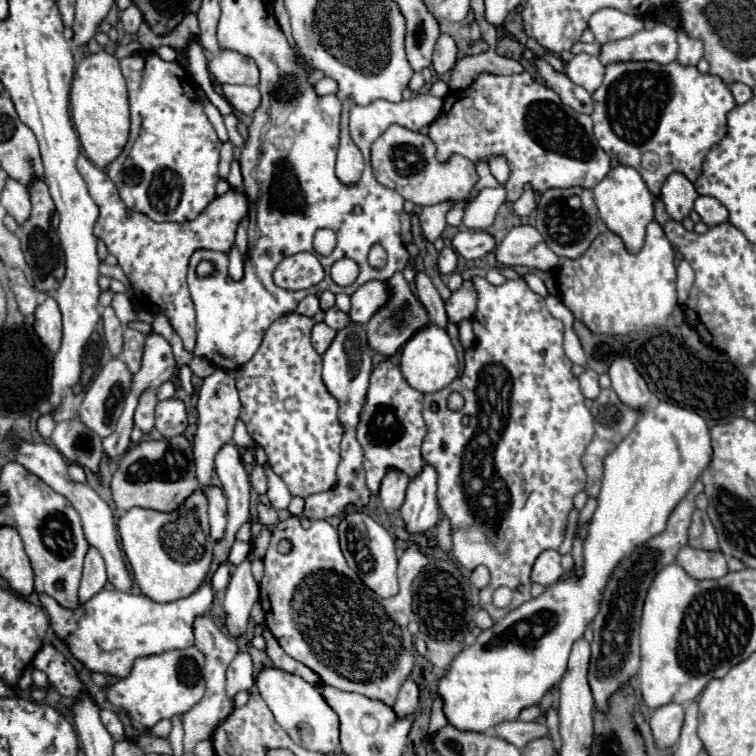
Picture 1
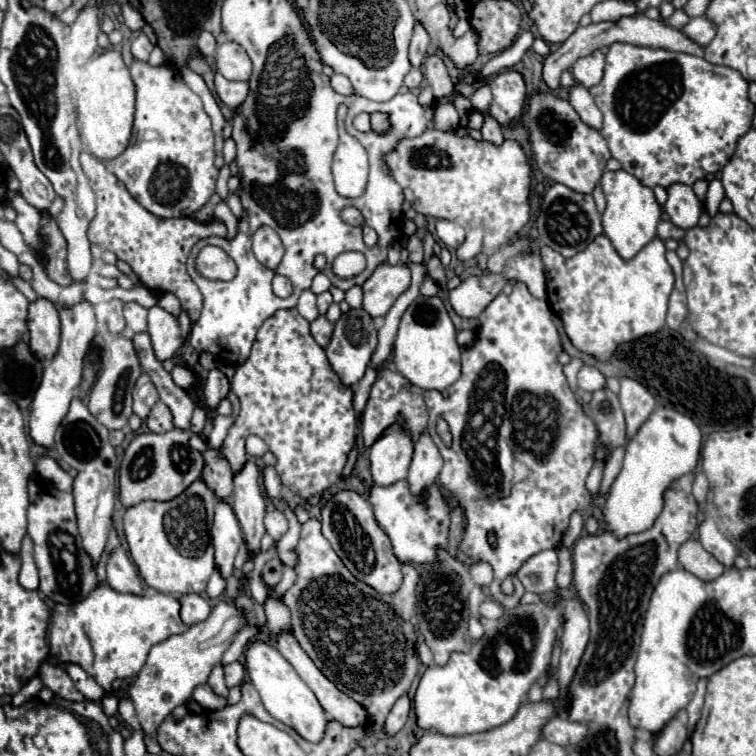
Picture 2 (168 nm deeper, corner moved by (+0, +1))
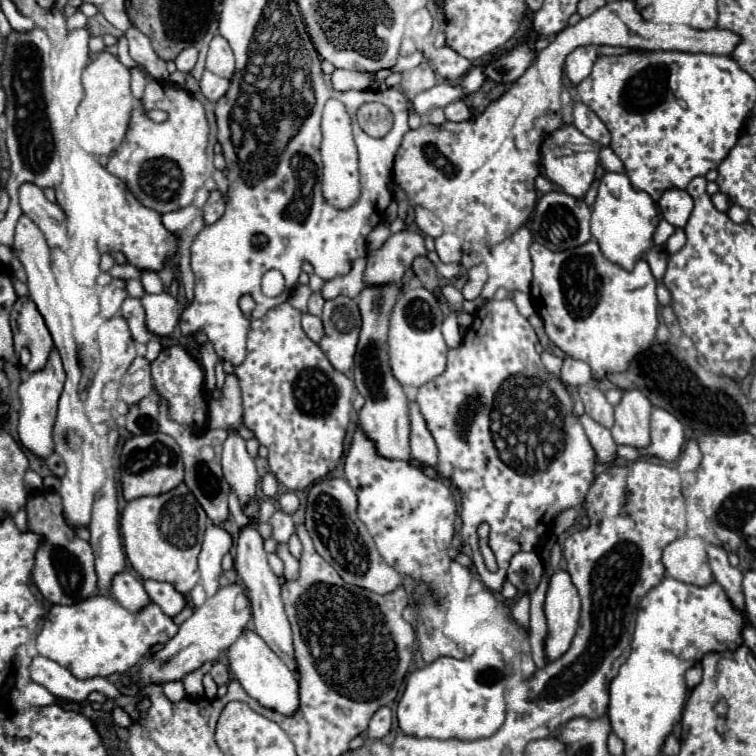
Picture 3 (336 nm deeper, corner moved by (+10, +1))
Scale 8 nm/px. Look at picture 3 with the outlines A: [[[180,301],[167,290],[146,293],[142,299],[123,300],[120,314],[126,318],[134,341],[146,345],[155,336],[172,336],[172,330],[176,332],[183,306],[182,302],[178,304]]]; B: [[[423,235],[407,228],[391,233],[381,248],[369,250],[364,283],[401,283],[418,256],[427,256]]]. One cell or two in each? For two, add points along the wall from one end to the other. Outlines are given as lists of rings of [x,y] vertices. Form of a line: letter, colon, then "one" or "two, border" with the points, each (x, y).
A: two, border (141, 299), (140, 301), (145, 312), (146, 326), (156, 335)
B: one

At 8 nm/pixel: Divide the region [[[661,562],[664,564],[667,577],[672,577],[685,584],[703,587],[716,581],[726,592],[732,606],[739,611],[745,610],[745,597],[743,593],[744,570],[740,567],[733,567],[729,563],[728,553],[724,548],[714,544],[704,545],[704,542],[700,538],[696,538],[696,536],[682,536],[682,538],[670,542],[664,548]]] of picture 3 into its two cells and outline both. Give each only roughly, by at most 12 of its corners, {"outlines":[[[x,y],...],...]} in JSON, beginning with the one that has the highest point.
{"outlines":[[[682,536],[662,551],[665,575],[713,582],[704,542]],[[705,545],[713,581],[736,610],[745,610],[744,570],[729,563],[728,553]]]}

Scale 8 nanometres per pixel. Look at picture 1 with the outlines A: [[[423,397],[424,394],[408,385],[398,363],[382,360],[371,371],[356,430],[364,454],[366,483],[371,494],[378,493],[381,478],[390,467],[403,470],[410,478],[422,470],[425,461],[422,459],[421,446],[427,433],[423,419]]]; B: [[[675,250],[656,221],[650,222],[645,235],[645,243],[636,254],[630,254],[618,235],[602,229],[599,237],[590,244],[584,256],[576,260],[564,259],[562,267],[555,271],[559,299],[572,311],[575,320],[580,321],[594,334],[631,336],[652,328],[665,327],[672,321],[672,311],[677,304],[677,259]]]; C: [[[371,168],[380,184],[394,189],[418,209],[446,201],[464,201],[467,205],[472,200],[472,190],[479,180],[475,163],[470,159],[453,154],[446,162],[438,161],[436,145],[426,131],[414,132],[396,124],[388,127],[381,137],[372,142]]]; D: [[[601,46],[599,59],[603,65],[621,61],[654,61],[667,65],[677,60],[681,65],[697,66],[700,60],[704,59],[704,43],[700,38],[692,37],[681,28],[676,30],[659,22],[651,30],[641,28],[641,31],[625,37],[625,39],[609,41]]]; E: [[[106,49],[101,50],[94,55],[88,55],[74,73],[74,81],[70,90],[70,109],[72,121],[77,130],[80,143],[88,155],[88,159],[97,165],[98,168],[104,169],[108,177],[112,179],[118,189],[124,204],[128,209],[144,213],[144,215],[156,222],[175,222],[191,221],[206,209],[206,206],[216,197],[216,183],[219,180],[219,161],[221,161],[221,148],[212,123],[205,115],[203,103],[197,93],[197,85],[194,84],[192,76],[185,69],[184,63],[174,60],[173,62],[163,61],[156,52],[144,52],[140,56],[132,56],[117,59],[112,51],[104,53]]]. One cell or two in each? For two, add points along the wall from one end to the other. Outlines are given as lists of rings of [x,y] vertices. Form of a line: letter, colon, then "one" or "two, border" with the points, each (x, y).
A: one
B: one
C: one
D: two, border (677, 30), (677, 45), (677, 59)
E: two, border (119, 59), (118, 63), (124, 77), (128, 97), (130, 128), (123, 149), (104, 169)

